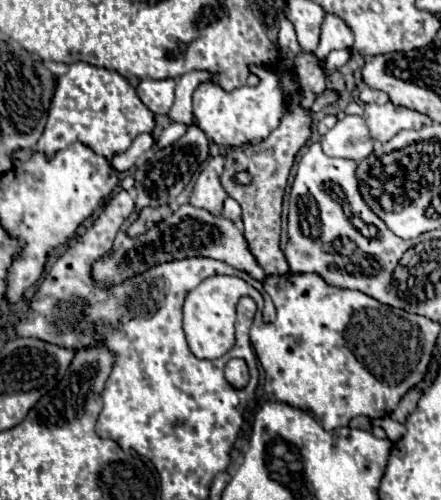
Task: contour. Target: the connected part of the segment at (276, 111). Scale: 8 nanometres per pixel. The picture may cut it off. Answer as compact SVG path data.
M252 65L250 71L260 77L260 85L256 87L246 85L228 93L220 85L206 81L194 91L192 105L196 125L218 145L242 145L262 141L278 127L282 115L286 113L284 95L278 87L278 75L270 67Z

